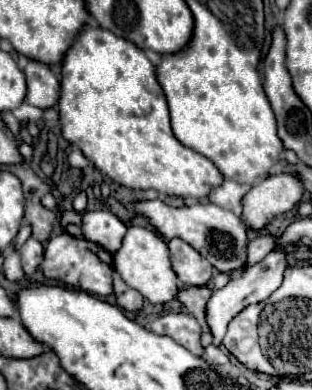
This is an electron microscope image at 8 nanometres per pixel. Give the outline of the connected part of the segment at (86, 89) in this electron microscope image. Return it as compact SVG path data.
M81 26L61 62L57 108L63 138L77 144L85 158L113 182L195 200L209 196L223 182L221 172L209 158L183 146L173 136L167 100L145 52L109 30Z

